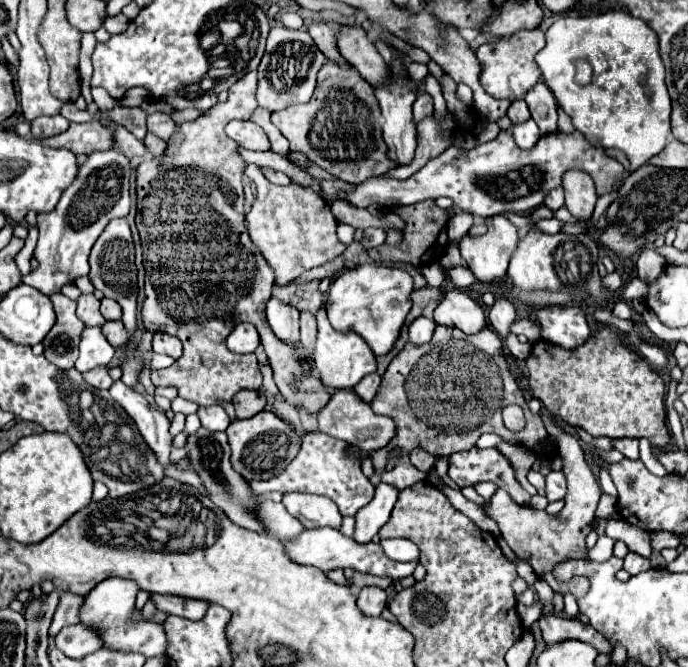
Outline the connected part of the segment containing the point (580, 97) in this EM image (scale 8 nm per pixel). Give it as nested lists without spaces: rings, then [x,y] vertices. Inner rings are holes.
[[[607,11],[589,17],[561,17],[547,29],[545,41],[545,47],[535,55],[543,81],[557,97],[561,109],[573,119],[575,129],[581,131],[591,145],[601,145],[605,149],[621,149],[627,155],[630,166],[624,178],[641,165],[645,165],[651,157],[661,153],[671,131],[671,99],[665,85],[665,67],[659,57],[657,35],[653,33],[653,29],[649,29],[649,25],[645,25],[645,21],[635,19],[631,13],[625,11]],[[575,59],[585,59],[591,63],[595,71],[591,85],[581,87],[575,83]]]

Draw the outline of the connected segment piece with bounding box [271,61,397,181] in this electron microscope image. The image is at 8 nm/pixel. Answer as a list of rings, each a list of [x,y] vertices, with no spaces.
[[[325,61],[313,97],[303,105],[273,113],[271,121],[289,141],[291,151],[303,153],[309,161],[317,163],[337,179],[353,181],[369,179],[375,177],[377,171],[397,167],[397,163],[387,157],[387,145],[377,117],[381,117],[381,109],[373,87],[357,73],[357,69],[353,69],[353,65],[341,69],[341,65],[333,65],[333,61]]]

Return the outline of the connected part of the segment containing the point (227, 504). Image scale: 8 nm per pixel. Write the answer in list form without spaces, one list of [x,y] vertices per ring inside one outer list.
[[[197,429],[193,435],[187,437],[185,443],[187,449],[187,457],[191,461],[193,471],[199,475],[201,483],[205,485],[205,493],[207,497],[239,527],[255,531],[255,533],[265,533],[265,529],[261,529],[261,521],[257,521],[257,517],[253,517],[253,513],[249,513],[249,501],[253,501],[253,497],[257,497],[251,489],[249,483],[237,473],[233,471],[229,457],[231,457],[231,449],[227,445],[227,435],[225,433],[215,433],[209,429]]]

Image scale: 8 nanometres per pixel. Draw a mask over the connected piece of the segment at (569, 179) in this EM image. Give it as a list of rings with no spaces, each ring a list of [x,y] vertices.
[[[569,169],[563,177],[563,189],[565,189],[565,207],[571,211],[577,219],[589,219],[595,209],[597,193],[593,179],[589,173],[579,169]]]

